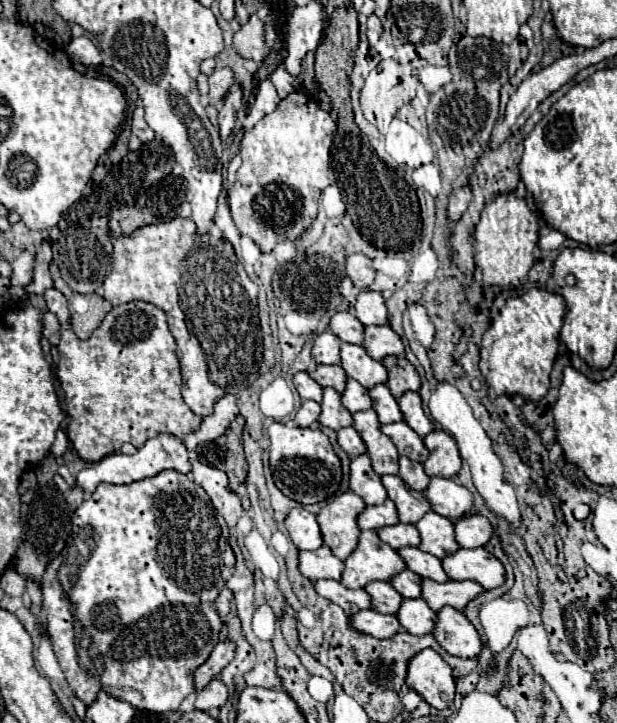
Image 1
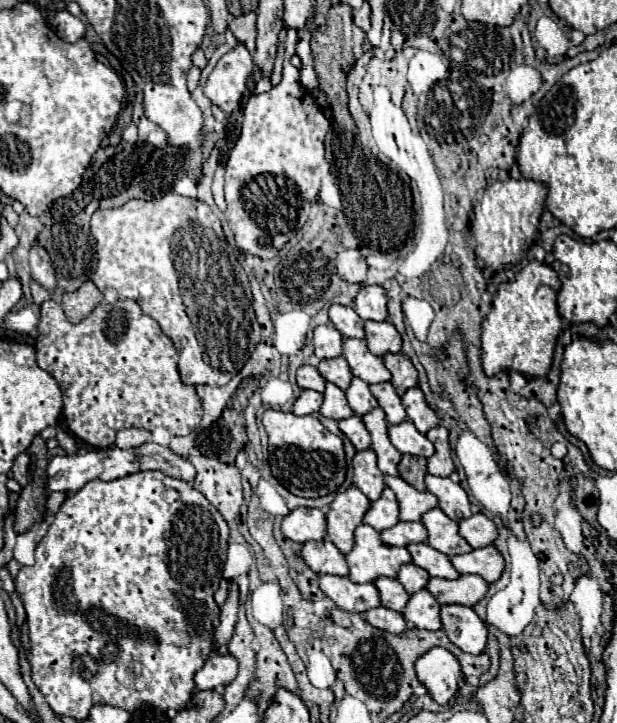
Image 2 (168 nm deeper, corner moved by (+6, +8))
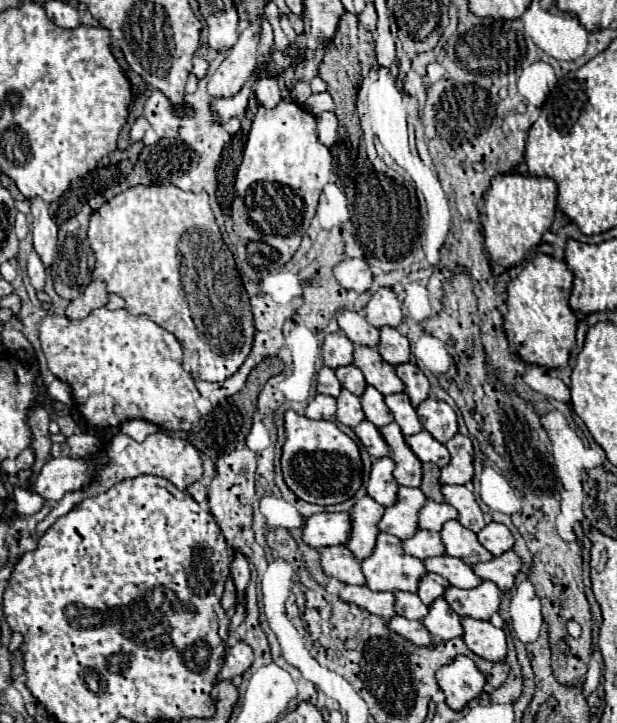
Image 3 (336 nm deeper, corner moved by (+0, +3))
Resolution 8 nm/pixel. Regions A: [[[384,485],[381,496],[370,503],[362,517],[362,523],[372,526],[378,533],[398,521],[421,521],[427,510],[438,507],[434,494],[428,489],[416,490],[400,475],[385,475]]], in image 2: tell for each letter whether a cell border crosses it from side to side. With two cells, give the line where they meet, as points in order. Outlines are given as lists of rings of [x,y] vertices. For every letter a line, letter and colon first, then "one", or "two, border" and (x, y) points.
A: two, border (385, 487), (395, 495), (399, 520)

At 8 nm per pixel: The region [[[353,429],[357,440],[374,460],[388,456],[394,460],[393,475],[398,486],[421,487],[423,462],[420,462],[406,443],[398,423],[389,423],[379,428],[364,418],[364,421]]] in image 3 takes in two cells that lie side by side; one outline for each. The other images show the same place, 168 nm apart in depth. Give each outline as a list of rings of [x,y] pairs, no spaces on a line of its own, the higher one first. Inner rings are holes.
[[[364,418],[364,421],[361,421],[353,429],[356,437],[358,437],[357,440],[364,445],[366,451],[374,460],[388,457],[391,454],[390,446],[386,443],[382,433],[380,433],[380,428],[373,425],[371,421]]]
[[[393,422],[381,427],[380,433],[390,446],[391,454],[389,457],[395,463],[393,475],[398,486],[421,487],[423,462],[420,462],[420,459],[414,455],[408,443],[406,443],[398,423]]]

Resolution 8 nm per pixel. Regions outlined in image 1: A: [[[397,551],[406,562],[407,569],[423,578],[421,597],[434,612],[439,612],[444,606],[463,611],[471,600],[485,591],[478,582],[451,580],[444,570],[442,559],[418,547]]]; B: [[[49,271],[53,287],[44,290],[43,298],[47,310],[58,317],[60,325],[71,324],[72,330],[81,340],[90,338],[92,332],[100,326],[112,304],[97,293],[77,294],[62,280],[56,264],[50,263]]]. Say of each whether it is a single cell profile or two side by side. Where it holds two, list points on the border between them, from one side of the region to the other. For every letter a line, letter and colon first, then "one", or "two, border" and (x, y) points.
A: two, border (423, 579), (427, 577), (441, 582), (450, 580)
B: two, border (53, 287), (55, 286), (67, 301), (70, 314), (69, 322)

